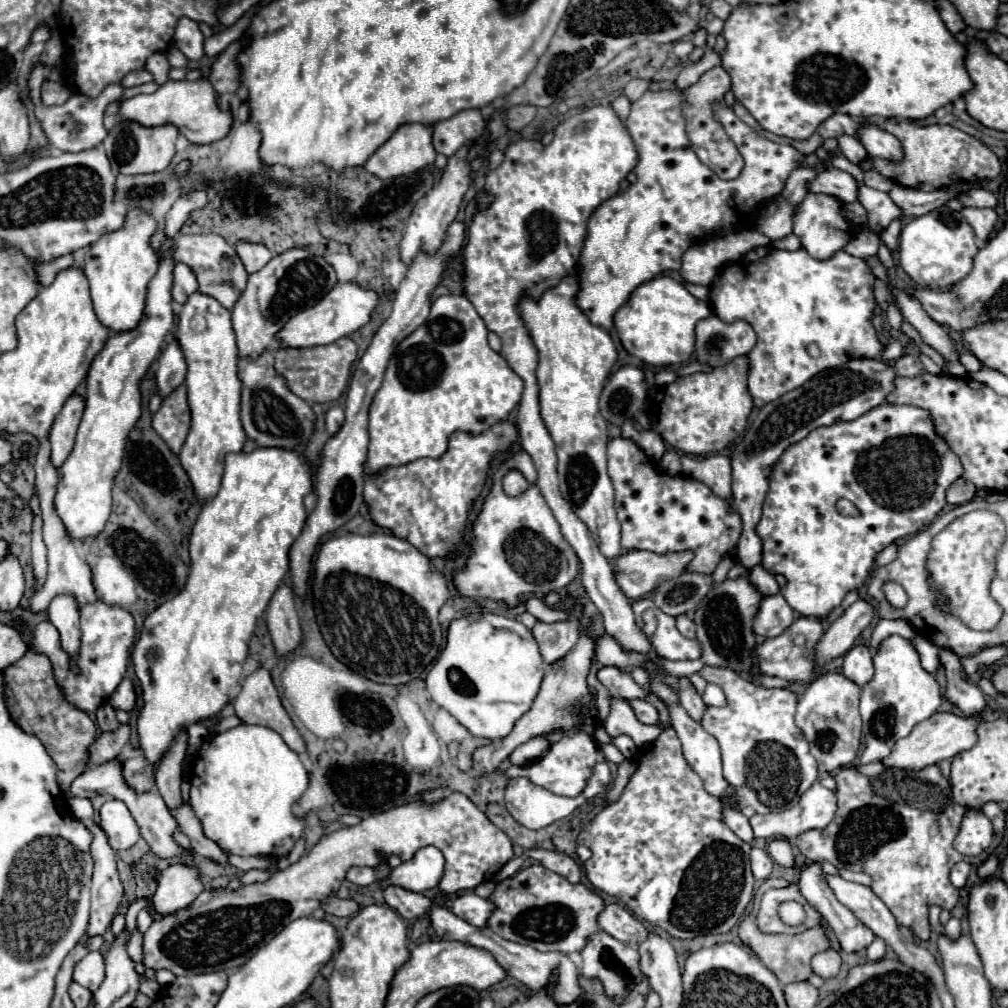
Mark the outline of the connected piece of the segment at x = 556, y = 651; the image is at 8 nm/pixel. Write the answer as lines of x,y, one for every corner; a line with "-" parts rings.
574,602
572,608
566,612
566,620
554,622
554,624
544,624
538,622
532,628
532,634
540,646
540,654
546,664
552,664
558,660
558,656
564,656
574,648
578,636
580,636
580,618
582,618
584,606
580,602

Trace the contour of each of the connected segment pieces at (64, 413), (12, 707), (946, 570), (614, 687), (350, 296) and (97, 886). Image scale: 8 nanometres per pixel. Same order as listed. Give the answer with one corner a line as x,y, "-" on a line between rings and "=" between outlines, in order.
72,394
64,402
58,416
54,418
54,424
50,430
50,444
52,444
52,464
56,468
64,464
64,460
70,456
74,448
74,438
76,438
82,412
84,412
84,398
78,394
=
26,652
18,664
12,664
4,670
4,682
6,682
6,704
10,718
24,728
24,732
34,734
50,754
50,758
58,766
58,784
62,792
70,790
70,784
86,770
88,766
88,748
96,740
96,726
90,720
90,716
74,706
70,706
52,672
52,664
46,656
=
988,510
970,512
950,528
942,530
934,538
934,548
930,552
930,574
932,584
942,590
946,606
950,612
960,616
960,620
972,630
992,630
1002,618
1002,606
990,598
989,586
995,577
995,557
1006,536
1002,518
=
602,666
596,672
596,678
608,688
608,692
614,698
644,698
648,694
648,690
640,688
626,672
622,672
620,668
614,666
=
338,282
316,306
298,312
298,316
292,316
286,322
286,328
282,328
282,332
278,332
278,338
282,340
282,346
286,346
286,348
332,344
336,340
356,332
364,324
368,324
378,300
380,298
378,298
376,290
360,288
356,282
=
98,824
90,826
94,832
92,842
92,858
94,858
94,876
92,876
92,912
90,912
90,926
86,938
102,936
118,912
118,904
122,900
122,882
118,878
116,868
116,854
110,848
106,834

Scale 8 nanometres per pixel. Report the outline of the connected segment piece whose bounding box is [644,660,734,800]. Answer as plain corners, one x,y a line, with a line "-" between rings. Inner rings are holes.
648,660
648,662
644,664
644,668
646,668
648,672
654,672
654,674
656,674
656,676
650,676
648,688
650,688
650,692
652,692
654,696
658,696
658,698
666,704
666,708
668,708
668,712
670,712
672,728
676,730
676,734
678,734
678,738
680,738
680,742
682,742
682,750
684,750
686,762
688,762
688,764
694,768
694,772
698,772
698,776
704,780
704,788
706,788
706,792
712,794
712,796
716,796
716,798
720,798
720,800
732,798
732,796
734,796
734,788
730,786
730,782
728,782
728,780
724,778
724,774
722,774
720,746
718,746
718,742
714,740
714,736
710,736
710,734
702,728
700,722
692,720
692,718
688,716
688,712
680,706
680,700
678,700
676,690
674,690
672,686
668,686
666,682
662,682
662,676
658,674
660,670
658,670
658,666
656,666
654,662

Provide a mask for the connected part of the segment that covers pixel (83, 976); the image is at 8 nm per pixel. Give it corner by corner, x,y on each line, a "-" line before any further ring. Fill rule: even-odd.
88,952
74,968
74,982
96,992
104,980
104,958
100,952

